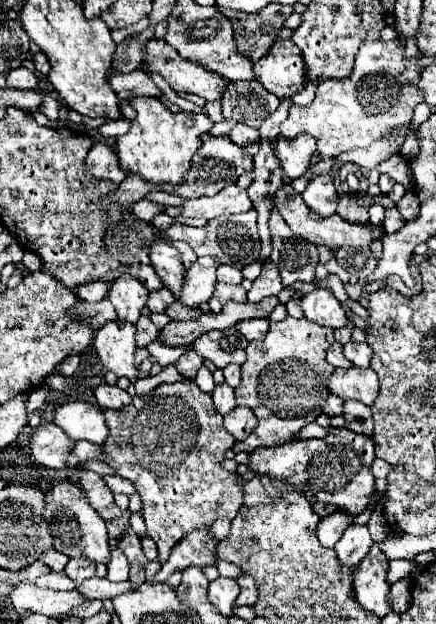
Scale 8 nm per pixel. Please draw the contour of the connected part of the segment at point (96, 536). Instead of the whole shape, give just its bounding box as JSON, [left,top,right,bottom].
[45,480,109,564]

